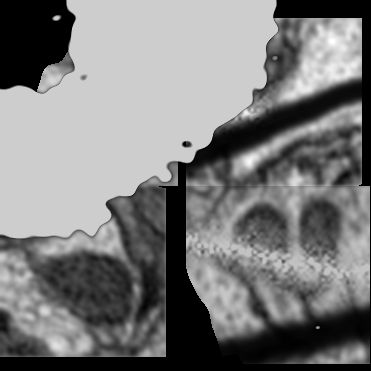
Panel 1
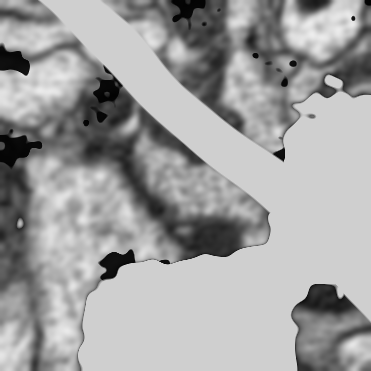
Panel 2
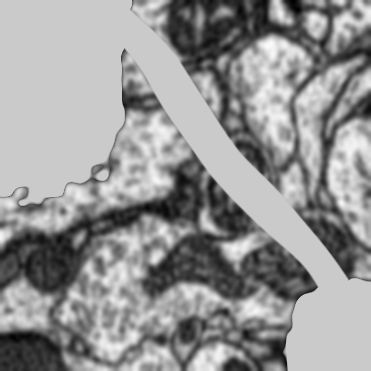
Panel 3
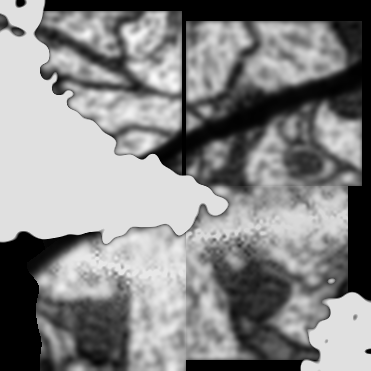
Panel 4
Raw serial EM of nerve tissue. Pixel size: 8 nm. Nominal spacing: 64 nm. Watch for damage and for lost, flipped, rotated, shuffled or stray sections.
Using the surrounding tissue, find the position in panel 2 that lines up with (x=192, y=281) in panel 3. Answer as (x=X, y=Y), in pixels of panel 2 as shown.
(x=223, y=88)

